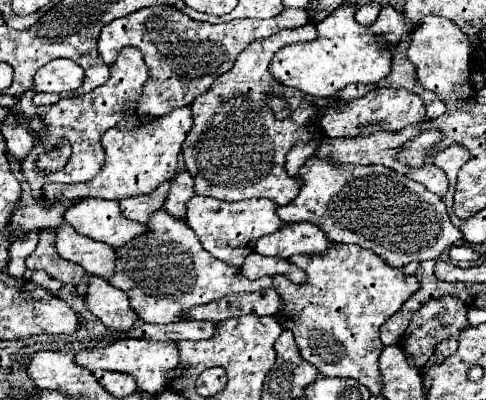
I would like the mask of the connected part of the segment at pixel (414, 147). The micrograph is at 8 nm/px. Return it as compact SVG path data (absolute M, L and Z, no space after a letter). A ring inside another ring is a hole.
M433 129L433 131L425 131L421 135L417 135L413 141L409 141L401 151L399 151L399 161L413 165L413 167L421 167L423 161L427 159L427 151L441 139L441 131Z

